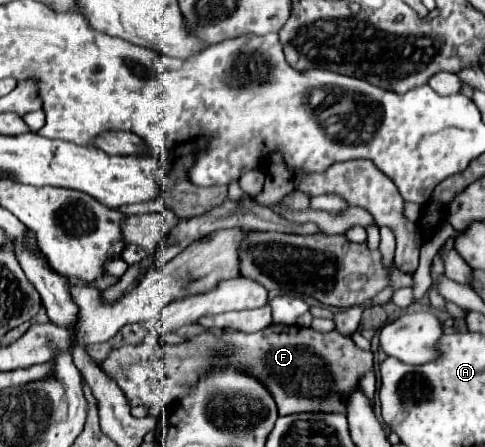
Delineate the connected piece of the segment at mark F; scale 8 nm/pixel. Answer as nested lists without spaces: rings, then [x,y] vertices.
[[[272,324],[258,332],[234,332],[224,330],[224,334],[212,334],[204,332],[200,336],[190,338],[184,344],[136,344],[136,346],[120,346],[118,350],[112,350],[112,354],[106,358],[102,368],[118,382],[122,392],[126,394],[130,406],[146,404],[150,406],[152,416],[160,416],[162,408],[168,406],[174,400],[184,398],[194,390],[194,386],[206,378],[210,372],[222,368],[234,368],[240,370],[252,378],[256,378],[274,398],[278,406],[280,416],[288,414],[300,414],[300,412],[338,412],[346,414],[346,402],[350,394],[354,394],[360,388],[360,380],[366,372],[372,372],[372,352],[360,350],[352,338],[340,334],[340,332],[318,332],[314,328],[304,326],[280,326]]]

